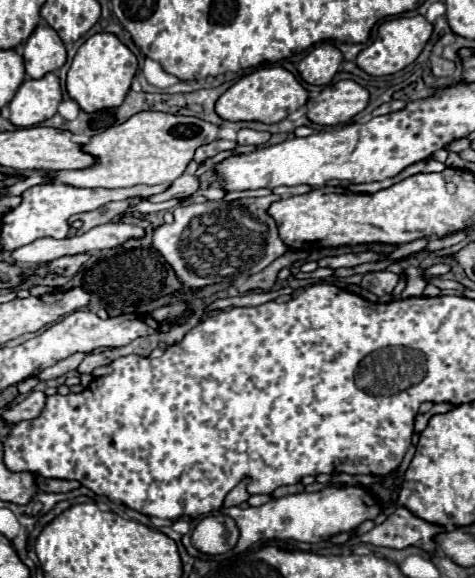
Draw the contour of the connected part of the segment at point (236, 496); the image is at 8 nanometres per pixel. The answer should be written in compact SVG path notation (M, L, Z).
M250 478L243 479L239 485L229 493L229 497L227 497L227 501L225 501L225 507L241 505L241 503L245 503L245 501L249 499L249 493L247 493L246 487L250 480Z

